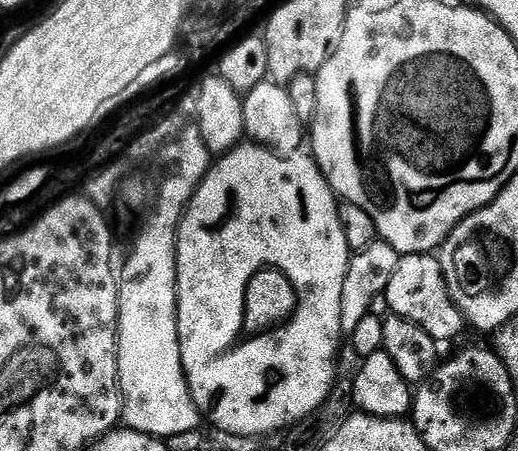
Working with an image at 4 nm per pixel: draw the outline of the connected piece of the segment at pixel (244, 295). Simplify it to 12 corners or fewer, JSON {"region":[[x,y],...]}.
{"region":[[244,142],[179,221],[193,401],[271,435],[337,383],[353,252],[304,155]]}

